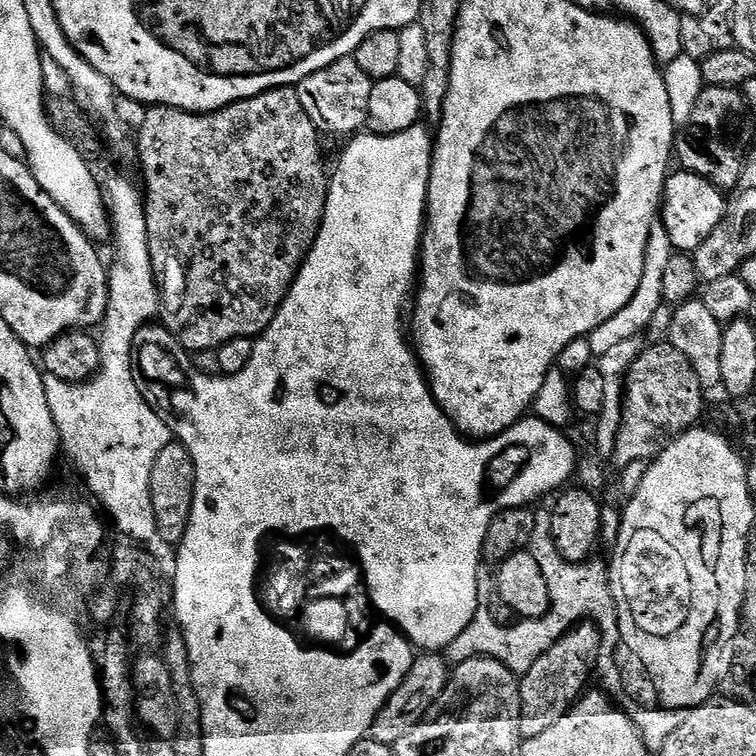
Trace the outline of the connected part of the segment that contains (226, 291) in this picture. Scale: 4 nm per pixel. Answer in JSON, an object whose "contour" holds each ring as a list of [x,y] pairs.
{"contour":[[[295,87],[272,88],[269,92],[258,94],[249,100],[239,100],[230,106],[220,108],[216,112],[187,112],[186,110],[178,110],[177,108],[161,108],[152,106],[148,108],[146,114],[146,122],[142,122],[142,126],[138,130],[140,137],[135,137],[134,148],[138,153],[140,151],[140,172],[144,175],[144,184],[142,180],[142,195],[144,197],[144,209],[146,210],[146,234],[150,242],[150,258],[152,259],[152,269],[156,272],[156,279],[160,286],[160,298],[162,301],[162,324],[167,328],[168,333],[183,346],[189,354],[197,354],[196,352],[208,352],[220,348],[226,342],[230,342],[234,338],[246,338],[252,340],[259,338],[265,330],[270,326],[270,322],[274,322],[274,318],[278,314],[278,310],[282,306],[282,302],[286,298],[286,294],[290,290],[290,286],[296,280],[296,275],[300,273],[300,266],[308,257],[308,252],[314,246],[316,235],[320,232],[320,224],[324,221],[324,211],[326,210],[326,202],[328,201],[329,177],[324,176],[324,156],[320,153],[320,136],[315,122],[310,118],[310,114],[306,114],[306,110],[299,100]]]}

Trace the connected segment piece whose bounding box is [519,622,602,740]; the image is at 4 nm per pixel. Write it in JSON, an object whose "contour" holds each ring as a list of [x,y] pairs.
{"contour":[[[591,622],[578,624],[562,638],[558,638],[558,642],[554,642],[550,646],[550,650],[542,653],[534,662],[534,666],[530,666],[530,670],[526,670],[526,674],[519,677],[520,734],[524,740],[538,738],[538,734],[550,730],[550,726],[554,726],[554,722],[558,722],[558,718],[565,716],[572,709],[572,705],[584,695],[589,687],[588,679],[591,676],[593,679],[596,660],[600,656],[601,647],[600,631],[596,629],[596,625]]]}

